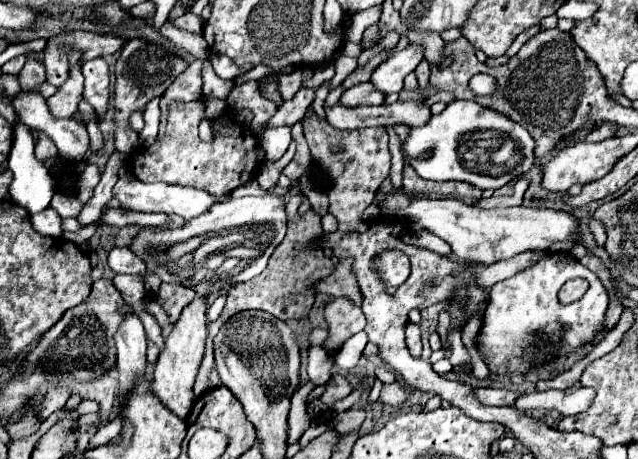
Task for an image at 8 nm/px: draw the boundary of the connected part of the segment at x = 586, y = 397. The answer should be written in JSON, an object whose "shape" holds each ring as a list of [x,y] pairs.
{"shape":[[[579,387],[571,395],[565,395],[563,391],[543,391],[543,393],[531,393],[521,397],[513,407],[519,411],[527,409],[555,409],[561,415],[575,415],[589,407],[593,401],[595,391],[591,387]]]}

